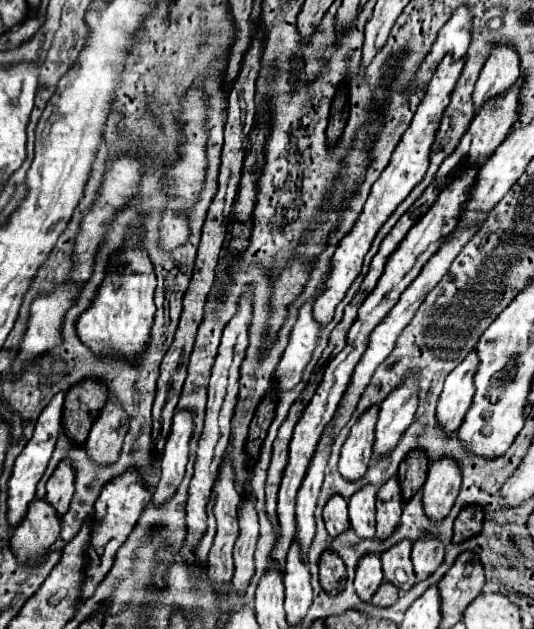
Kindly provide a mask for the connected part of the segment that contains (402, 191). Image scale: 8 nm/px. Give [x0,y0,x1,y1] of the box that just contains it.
[315,56,463,324]

